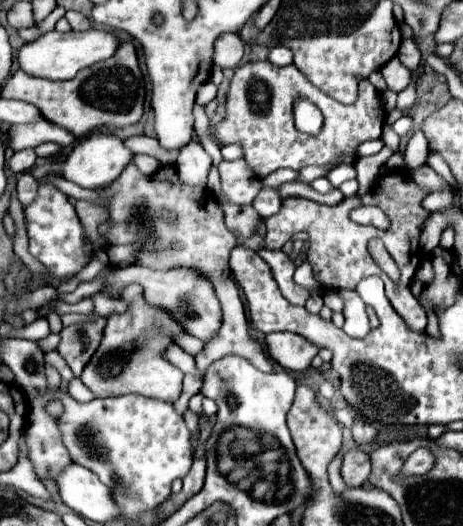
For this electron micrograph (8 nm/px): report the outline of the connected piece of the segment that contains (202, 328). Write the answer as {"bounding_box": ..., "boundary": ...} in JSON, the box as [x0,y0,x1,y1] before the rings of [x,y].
{"bounding_box":[107,266,221,342],"boundary":[[[127,266],[127,268],[113,268],[107,276],[107,292],[111,292],[111,278],[115,276],[115,296],[129,284],[141,284],[145,290],[145,300],[153,308],[165,310],[169,316],[173,316],[181,328],[187,334],[197,336],[201,342],[207,342],[219,326],[221,326],[221,306],[215,298],[215,292],[211,290],[211,282],[203,278],[201,274],[195,274],[193,270],[147,270],[143,266]]]}

